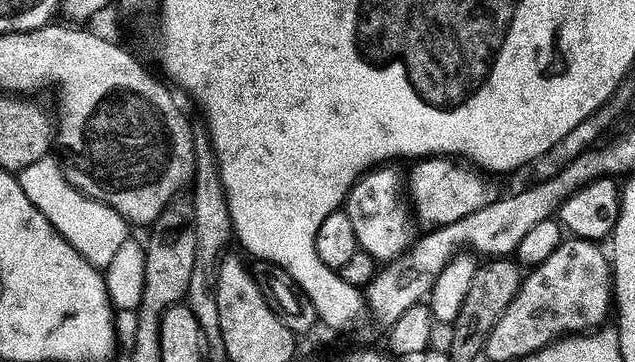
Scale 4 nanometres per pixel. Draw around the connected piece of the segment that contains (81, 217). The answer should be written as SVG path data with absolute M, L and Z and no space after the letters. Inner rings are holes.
M47 157L29 165L23 171L17 172L16 178L28 201L36 205L38 212L70 242L72 249L76 249L76 253L83 255L92 266L99 269L110 267L112 257L116 257L116 253L120 253L122 246L131 238L131 228L126 220L120 217L120 213L116 213L108 205L97 203L87 195L81 195L66 179L66 172L62 170L61 162L57 158Z

